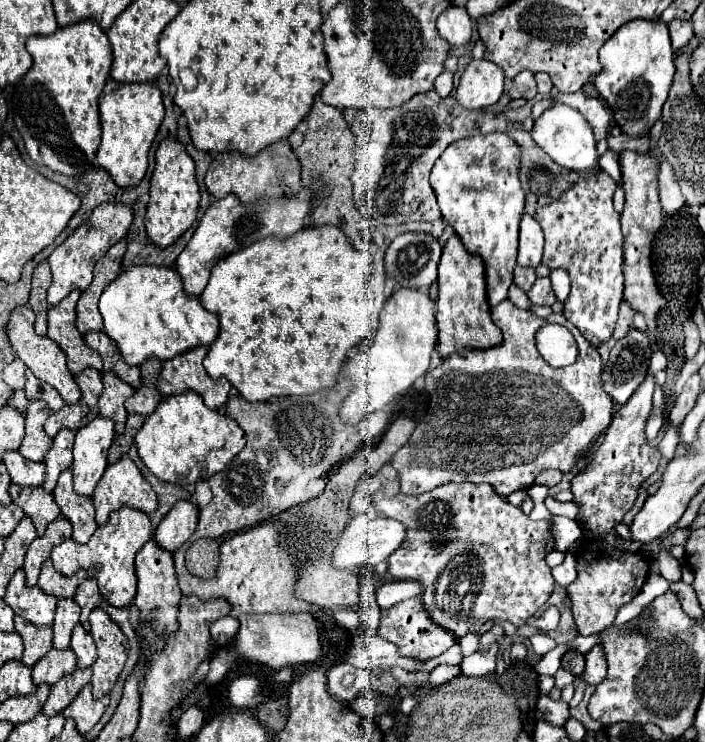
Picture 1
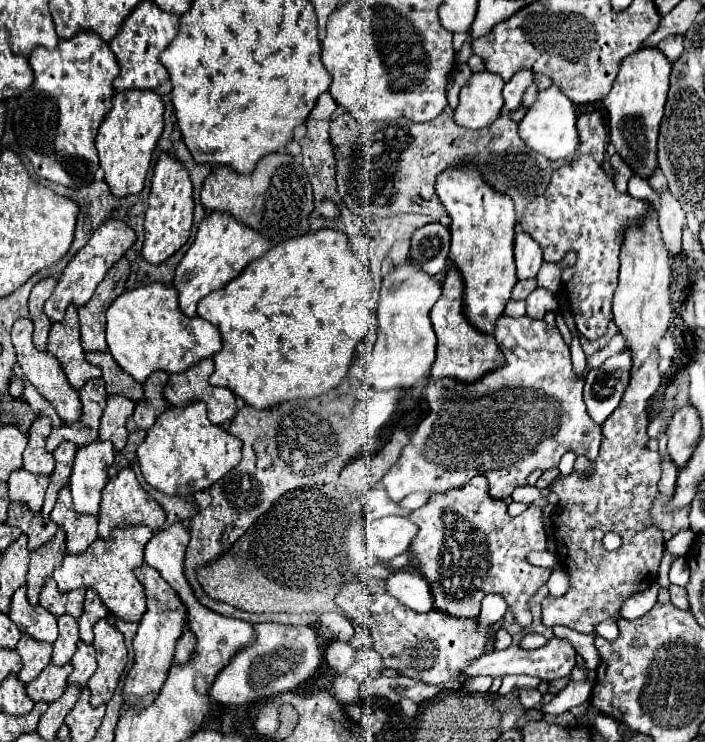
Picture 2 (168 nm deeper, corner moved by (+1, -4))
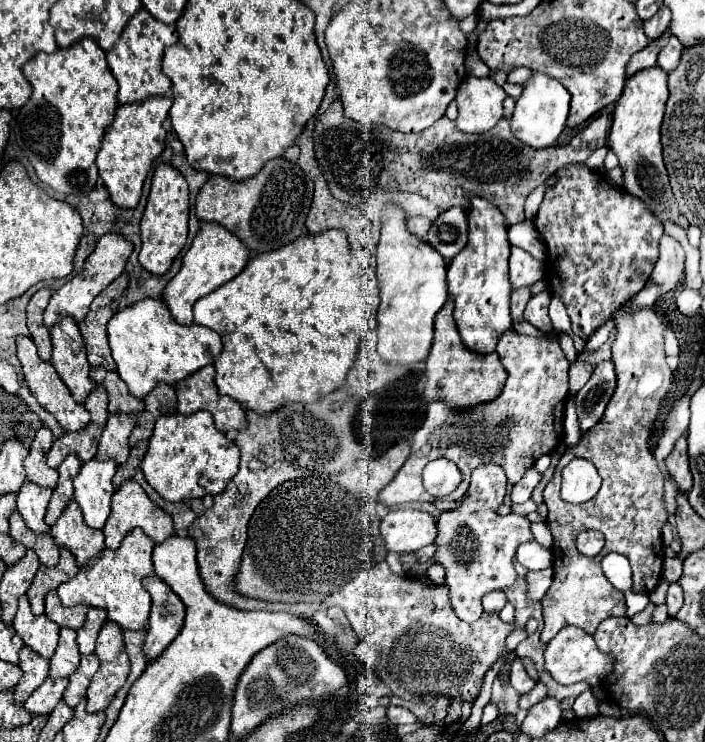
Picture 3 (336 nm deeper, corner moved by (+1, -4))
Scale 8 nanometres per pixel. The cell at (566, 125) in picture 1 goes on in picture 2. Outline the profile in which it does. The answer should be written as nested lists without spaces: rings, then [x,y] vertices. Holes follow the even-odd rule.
[[[552,85],[546,91],[538,93],[538,101],[528,109],[526,117],[520,121],[520,137],[524,139],[524,143],[528,147],[532,147],[536,153],[544,155],[550,161],[560,161],[560,159],[568,159],[572,161],[578,155],[580,149],[580,135],[578,135],[578,127],[576,127],[576,109],[574,103],[562,95],[562,91]]]

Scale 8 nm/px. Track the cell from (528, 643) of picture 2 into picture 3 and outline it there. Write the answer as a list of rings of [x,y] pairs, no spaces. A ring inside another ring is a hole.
[[[514,659],[512,667],[510,667],[510,683],[512,683],[512,687],[514,687],[520,695],[528,693],[528,691],[536,685],[536,681],[528,677],[528,673],[526,673],[526,669],[524,669],[524,665],[522,665],[520,659]]]

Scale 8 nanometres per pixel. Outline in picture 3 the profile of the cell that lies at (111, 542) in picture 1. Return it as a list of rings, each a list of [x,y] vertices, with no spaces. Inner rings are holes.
[[[134,529],[124,537],[122,545],[112,551],[104,549],[100,551],[86,567],[78,571],[78,575],[58,587],[58,597],[64,607],[76,607],[76,605],[88,605],[88,607],[98,607],[106,609],[108,619],[118,623],[122,629],[128,631],[140,631],[148,625],[148,615],[150,615],[150,595],[142,587],[142,579],[146,575],[154,573],[152,567],[152,549],[154,543],[144,531]]]

